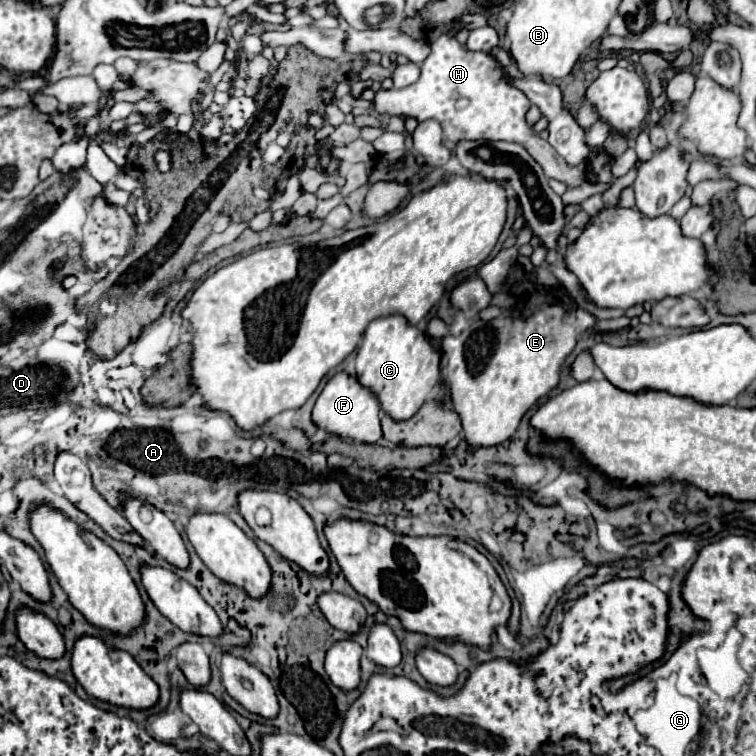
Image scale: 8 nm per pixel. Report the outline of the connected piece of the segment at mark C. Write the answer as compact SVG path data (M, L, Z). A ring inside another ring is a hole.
M386 315L374 319L364 333L356 355L356 377L378 395L382 411L402 421L410 419L424 405L428 393L440 381L440 357L430 337L404 315Z

